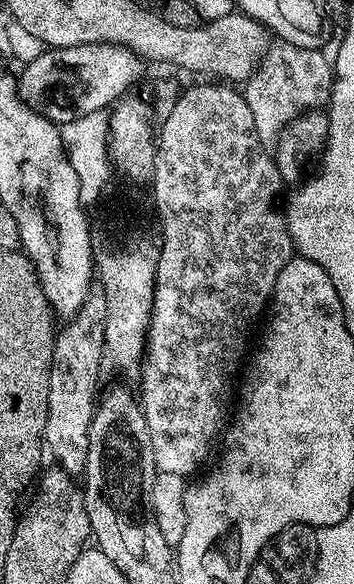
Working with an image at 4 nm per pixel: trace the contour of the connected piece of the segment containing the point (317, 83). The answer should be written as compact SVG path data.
M274 41L248 82L244 83L243 93L247 108L251 108L251 120L255 120L255 132L266 148L276 147L279 135L300 114L328 103L329 95L333 93L333 67L330 59L325 59L321 53L320 49L308 50L290 42Z

